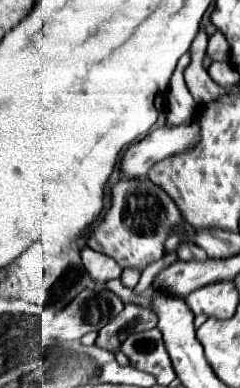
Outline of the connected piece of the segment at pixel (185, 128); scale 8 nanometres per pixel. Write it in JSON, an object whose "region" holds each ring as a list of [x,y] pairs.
{"region":[[[184,122],[176,128],[152,130],[146,138],[132,144],[120,162],[122,178],[144,178],[148,170],[176,152],[182,152],[198,142],[198,126],[194,122]]]}

